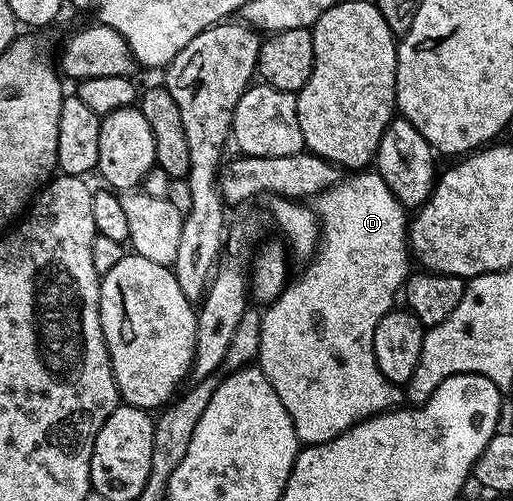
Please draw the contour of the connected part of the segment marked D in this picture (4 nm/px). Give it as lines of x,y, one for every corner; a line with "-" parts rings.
357,171
346,176
317,196
311,208
321,224
317,252
304,266
305,274
297,282
286,284
285,290
268,302
261,314
257,352
260,371
283,401
302,446
335,439
352,425
379,413
388,413
402,404
402,386
391,384
383,371
379,371
375,359
375,327
394,308
393,300
396,297
398,300
411,273
407,210
375,171

